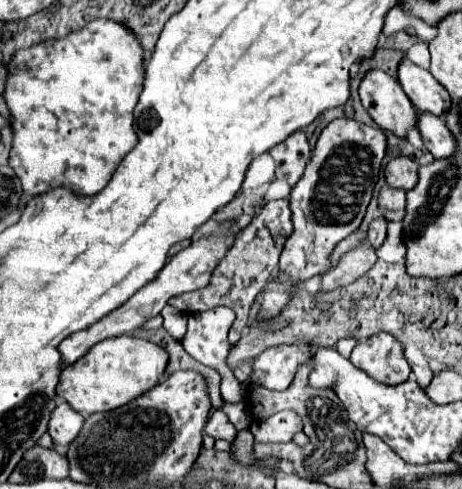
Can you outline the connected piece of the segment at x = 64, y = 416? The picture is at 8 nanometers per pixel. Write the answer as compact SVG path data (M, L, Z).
M61 403L53 409L49 419L49 435L55 445L69 445L81 431L85 417L73 411L67 403Z

